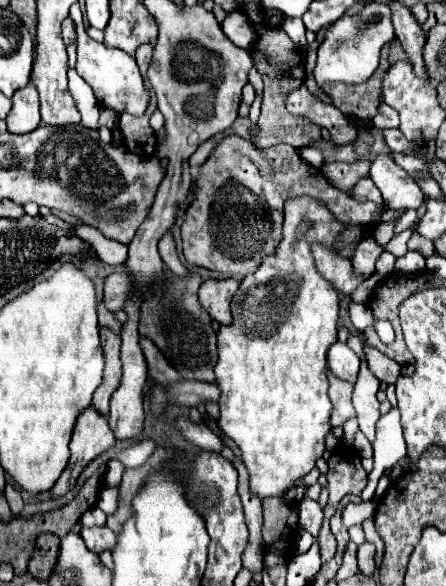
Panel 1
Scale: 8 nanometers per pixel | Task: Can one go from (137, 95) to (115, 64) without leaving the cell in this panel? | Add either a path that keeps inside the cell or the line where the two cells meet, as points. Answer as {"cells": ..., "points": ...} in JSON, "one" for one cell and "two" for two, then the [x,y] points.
{"cells":"one","points":[[125,86]]}

